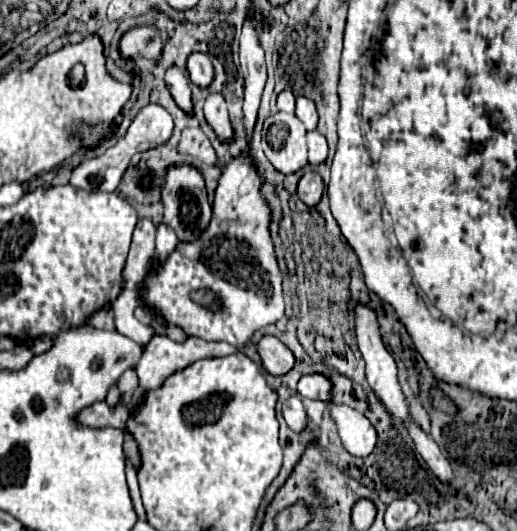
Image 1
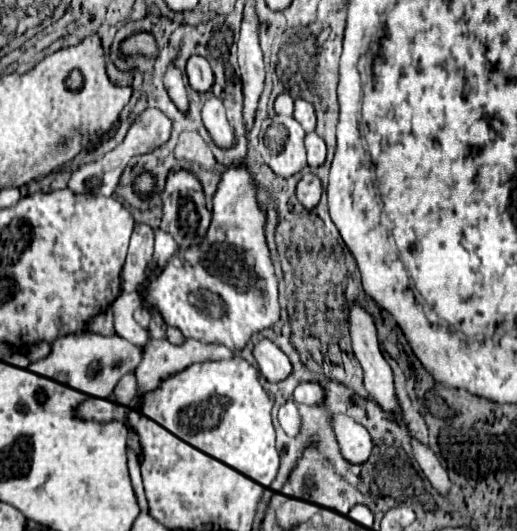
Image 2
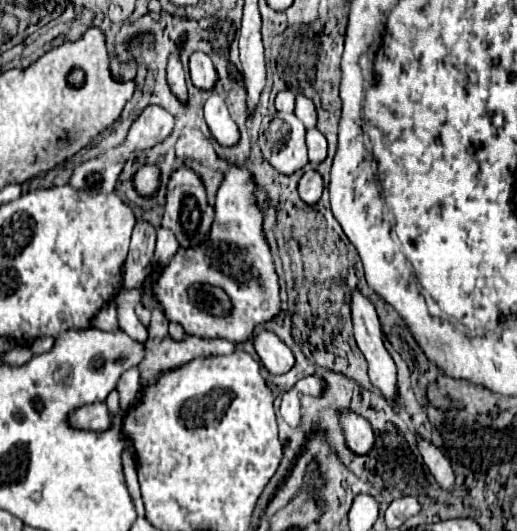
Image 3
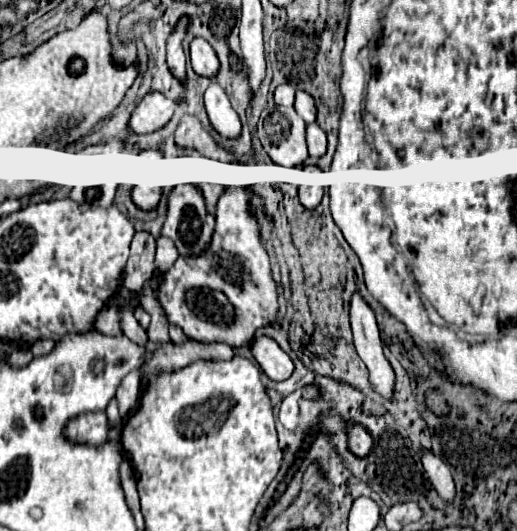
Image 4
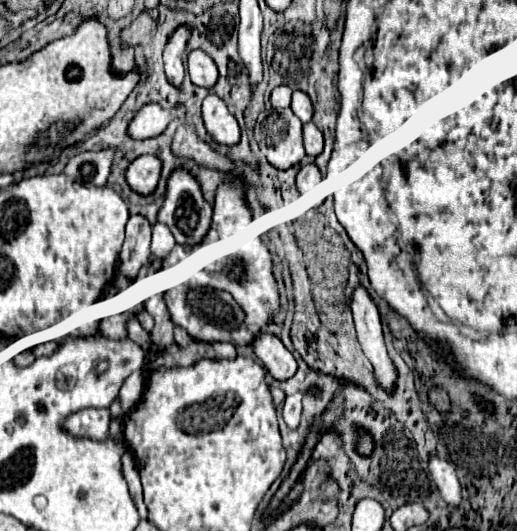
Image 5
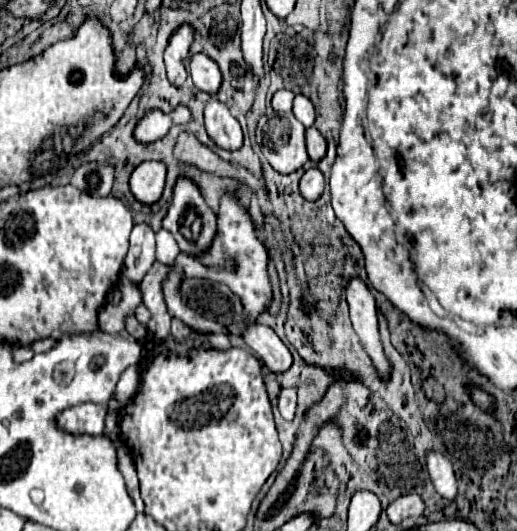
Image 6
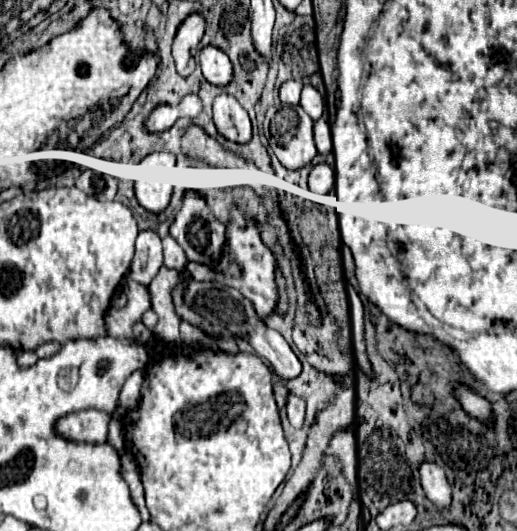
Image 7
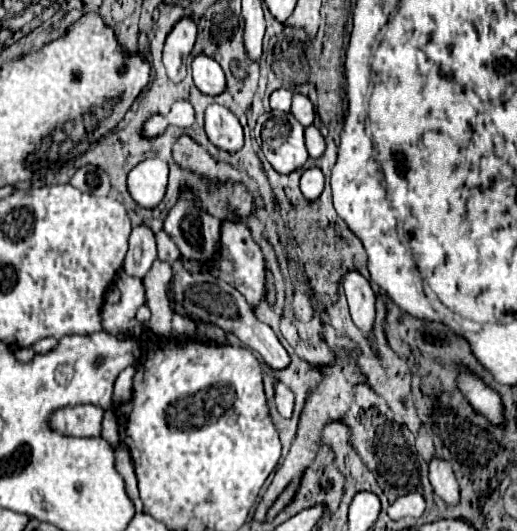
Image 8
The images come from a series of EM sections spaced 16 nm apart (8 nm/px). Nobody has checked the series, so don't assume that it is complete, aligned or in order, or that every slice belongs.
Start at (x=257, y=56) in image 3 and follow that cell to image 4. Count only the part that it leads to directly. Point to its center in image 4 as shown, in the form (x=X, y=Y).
(x=251, y=36)

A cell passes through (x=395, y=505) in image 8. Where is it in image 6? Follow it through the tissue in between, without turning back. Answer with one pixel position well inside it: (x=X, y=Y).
(x=409, y=506)

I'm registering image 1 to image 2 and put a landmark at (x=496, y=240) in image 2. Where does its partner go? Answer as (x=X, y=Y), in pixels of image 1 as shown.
(x=498, y=236)

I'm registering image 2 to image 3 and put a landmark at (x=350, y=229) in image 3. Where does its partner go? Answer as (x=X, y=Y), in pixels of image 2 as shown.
(x=348, y=233)

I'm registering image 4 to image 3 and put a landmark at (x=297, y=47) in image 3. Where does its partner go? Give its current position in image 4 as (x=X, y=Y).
(x=297, y=42)

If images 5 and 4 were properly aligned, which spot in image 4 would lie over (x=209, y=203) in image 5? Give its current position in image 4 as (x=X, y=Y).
(x=212, y=216)

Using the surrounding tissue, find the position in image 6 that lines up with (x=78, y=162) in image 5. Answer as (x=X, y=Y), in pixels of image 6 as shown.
(x=84, y=172)

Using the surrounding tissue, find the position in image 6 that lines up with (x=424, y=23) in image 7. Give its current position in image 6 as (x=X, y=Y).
(x=429, y=33)

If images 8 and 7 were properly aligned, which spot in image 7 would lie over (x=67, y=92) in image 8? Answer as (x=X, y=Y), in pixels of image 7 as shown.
(x=73, y=86)

